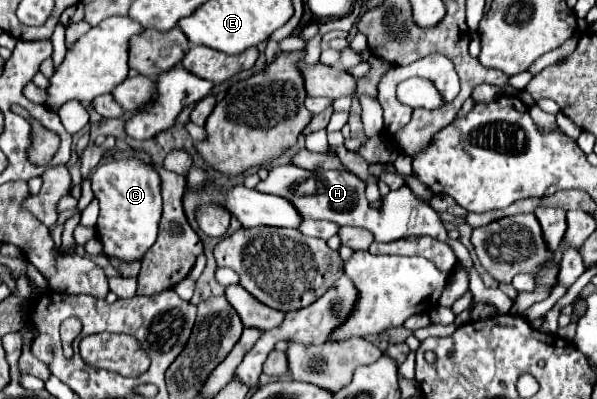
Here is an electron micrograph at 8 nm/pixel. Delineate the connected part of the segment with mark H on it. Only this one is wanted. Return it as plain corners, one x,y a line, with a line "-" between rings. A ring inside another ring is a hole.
279,165
273,167
267,175
267,179
257,183
257,191
261,193
271,193
285,197
301,215
301,219
323,219
323,221
333,221
339,227
351,225
351,227
361,227
373,233
375,241
397,241
405,237
421,237
421,235
431,235
439,241
447,241
447,231
439,219
439,215
419,197
413,195
413,191
403,185
397,191
389,191
383,197
383,203
379,209
371,207
369,201
365,199
365,183
345,171
305,171
295,165
-
307,179
315,179
317,191
313,195
301,193
299,185

